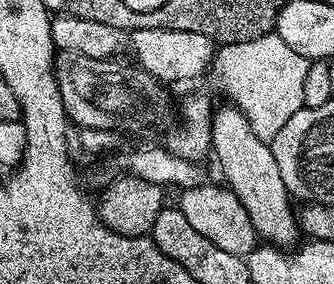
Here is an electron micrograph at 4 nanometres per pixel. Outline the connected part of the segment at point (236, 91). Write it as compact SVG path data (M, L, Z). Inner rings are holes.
M274 31L260 39L221 46L212 62L223 91L230 96L229 104L246 116L255 135L267 143L280 135L280 127L284 127L296 111L304 108L304 79L309 66L306 57L296 55Z

